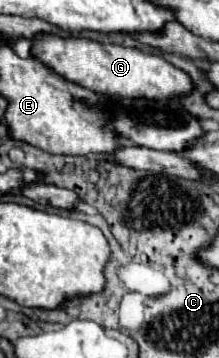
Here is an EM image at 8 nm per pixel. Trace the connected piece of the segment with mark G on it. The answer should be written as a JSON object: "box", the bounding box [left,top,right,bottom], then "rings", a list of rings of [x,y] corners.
{"box":[32,33,192,99],"rings":[[[38,33],[32,39],[32,57],[60,73],[64,79],[84,85],[96,93],[108,93],[112,97],[148,97],[148,99],[172,99],[192,89],[190,77],[164,61],[158,55],[142,53],[134,47],[120,47],[114,43],[98,43],[84,37],[60,37],[54,33]]]}

